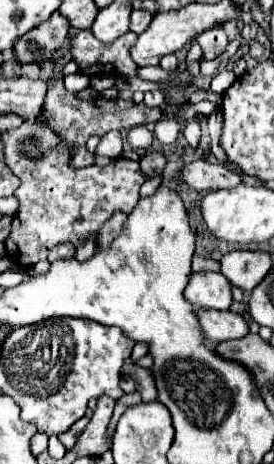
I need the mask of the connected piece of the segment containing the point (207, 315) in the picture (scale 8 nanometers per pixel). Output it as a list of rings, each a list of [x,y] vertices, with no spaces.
[[[198,309],[196,311],[202,333],[208,341],[220,343],[228,339],[240,339],[248,333],[248,325],[242,315],[232,311],[216,311],[216,309]]]

